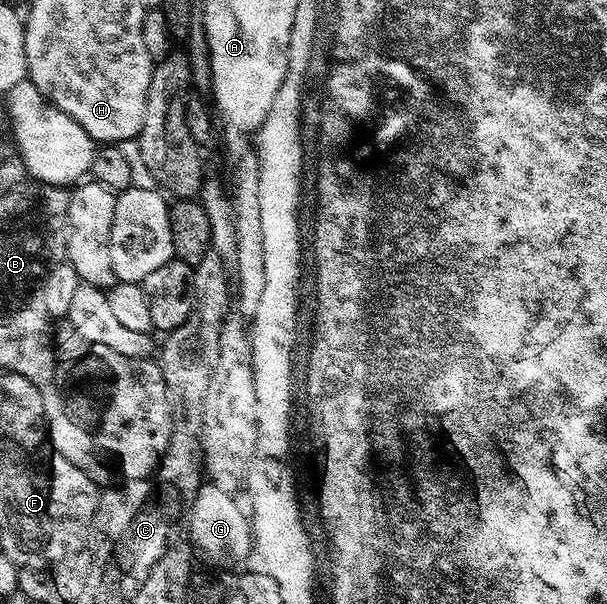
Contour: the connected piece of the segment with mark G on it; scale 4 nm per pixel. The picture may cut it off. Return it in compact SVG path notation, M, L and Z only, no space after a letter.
M211 482L201 483L198 494L194 498L192 515L188 517L188 534L190 543L208 564L216 568L236 568L254 552L252 525L247 511L240 509L237 497L225 488L219 488Z

